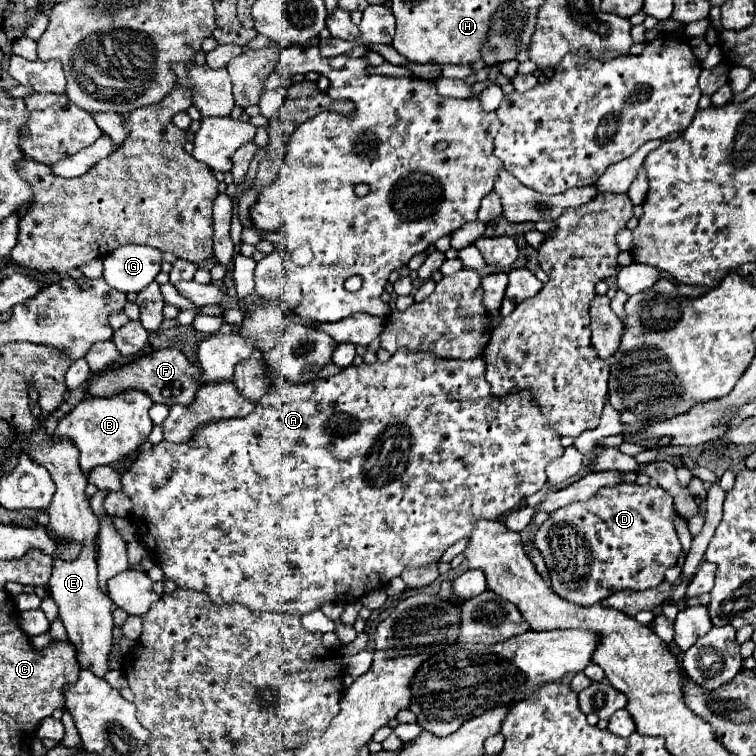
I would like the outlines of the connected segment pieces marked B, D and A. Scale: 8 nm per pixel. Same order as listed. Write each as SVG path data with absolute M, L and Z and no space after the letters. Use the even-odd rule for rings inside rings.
M124 390L114 396L90 396L78 402L76 408L58 422L54 438L70 438L78 450L82 450L80 468L88 474L100 464L118 462L146 442L152 432L152 420L148 416L150 406L152 398L140 390Z
M618 484L614 488L602 488L594 498L586 502L574 502L550 514L550 518L538 528L534 544L546 560L550 570L552 588L564 600L574 604L596 604L618 590L646 590L664 580L666 568L674 566L680 556L680 540L674 530L674 498L660 486Z
M400 350L396 352L388 362L374 362L374 364L366 364L362 362L360 366L348 366L344 368L340 374L330 376L326 380L310 380L304 384L288 384L282 382L278 388L270 388L264 394L264 400L260 400L260 404L256 404L254 412L250 412L244 418L234 418L234 420L212 420L212 424L204 424L204 428L196 430L196 436L192 436L190 442L184 444L172 444L162 440L160 444L152 446L146 452L140 452L140 456L136 458L136 462L130 466L130 470L122 476L122 492L132 500L134 504L134 520L132 524L138 530L138 540L148 548L150 558L156 556L156 564L162 568L164 576L168 580L174 580L178 584L178 588L190 588L196 592L204 592L210 596L210 600L214 604L230 604L230 602L240 602L246 604L250 610L266 610L266 612L290 612L290 614L306 614L310 610L320 608L324 602L356 602L360 600L364 594L368 594L370 590L378 590L384 588L392 578L400 576L402 570L406 568L422 568L428 564L436 564L440 560L440 556L452 546L456 544L460 538L468 536L472 532L472 528L476 526L478 520L498 520L502 514L510 512L514 508L514 504L518 504L520 500L536 494L544 484L546 484L546 466L550 460L556 460L564 454L564 446L560 444L560 434L556 430L552 430L548 426L548 422L544 420L544 416L540 414L540 406L536 404L534 396L530 392L516 392L512 396L504 396L504 398L496 398L490 394L490 386L484 378L484 360L474 358L474 360L452 360L452 358L440 358L432 352L408 352L408 350Z

